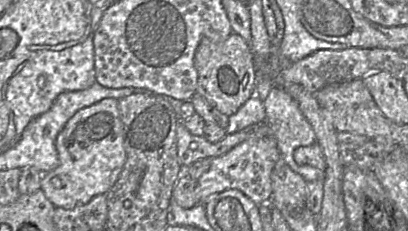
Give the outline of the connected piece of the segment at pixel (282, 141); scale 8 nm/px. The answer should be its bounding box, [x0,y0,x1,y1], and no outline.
[263,86,324,182]

